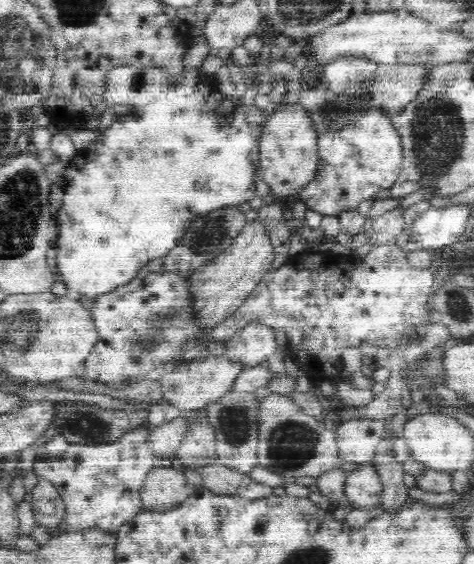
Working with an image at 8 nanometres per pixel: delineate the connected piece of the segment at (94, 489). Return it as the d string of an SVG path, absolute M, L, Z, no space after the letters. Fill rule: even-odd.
M150 426L126 433L122 439L111 444L73 444L64 457L44 456L34 462L36 475L54 484L65 502L67 514L58 526L62 532L86 528L117 532L144 510L140 491L156 462L147 445L148 431Z

